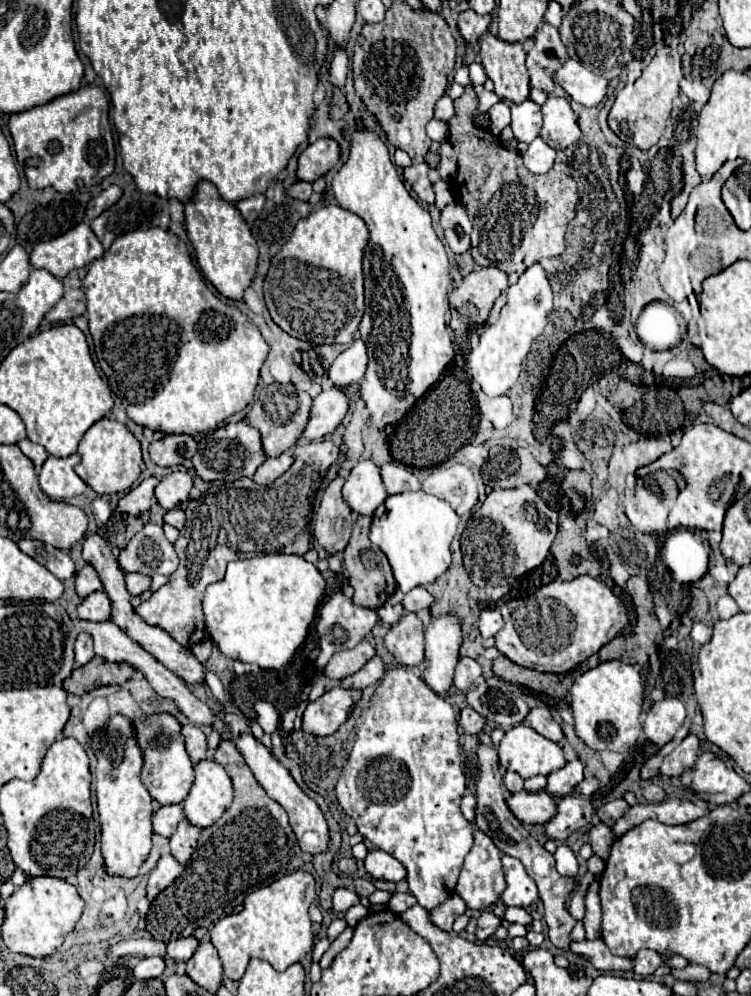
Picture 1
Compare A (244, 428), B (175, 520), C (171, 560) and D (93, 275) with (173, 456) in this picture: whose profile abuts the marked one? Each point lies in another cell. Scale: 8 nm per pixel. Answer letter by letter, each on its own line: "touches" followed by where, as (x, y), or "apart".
A: touches (196, 450)
B: apart
C: apart
D: touches (181, 433)

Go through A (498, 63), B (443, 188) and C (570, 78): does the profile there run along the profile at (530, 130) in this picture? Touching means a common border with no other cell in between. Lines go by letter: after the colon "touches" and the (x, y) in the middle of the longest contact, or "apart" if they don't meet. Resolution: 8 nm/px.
A: touches (519, 102)
B: apart
C: apart

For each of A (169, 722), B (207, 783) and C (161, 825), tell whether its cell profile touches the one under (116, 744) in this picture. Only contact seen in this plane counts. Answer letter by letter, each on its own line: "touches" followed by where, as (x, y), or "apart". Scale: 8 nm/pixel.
A: touches (142, 763)
B: apart
C: touches (151, 823)

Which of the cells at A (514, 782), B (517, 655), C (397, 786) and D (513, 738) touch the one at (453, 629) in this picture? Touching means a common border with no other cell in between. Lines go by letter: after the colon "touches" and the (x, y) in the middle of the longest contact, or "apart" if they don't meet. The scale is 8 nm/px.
A: apart
B: apart
C: touches (428, 685)
D: apart

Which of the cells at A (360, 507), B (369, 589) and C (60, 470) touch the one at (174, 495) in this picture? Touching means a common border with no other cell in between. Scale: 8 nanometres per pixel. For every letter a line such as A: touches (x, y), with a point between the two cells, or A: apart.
A: apart
B: apart
C: apart

